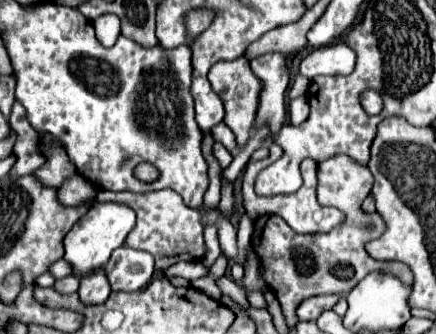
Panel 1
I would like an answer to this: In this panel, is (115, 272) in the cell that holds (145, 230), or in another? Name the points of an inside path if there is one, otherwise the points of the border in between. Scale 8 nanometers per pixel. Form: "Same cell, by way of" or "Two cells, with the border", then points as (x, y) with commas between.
Two cells, with the border (125, 245), (129, 246), (130, 248), (134, 248), (134, 250), (143, 250), (144, 252), (150, 253), (155, 260), (156, 274)

